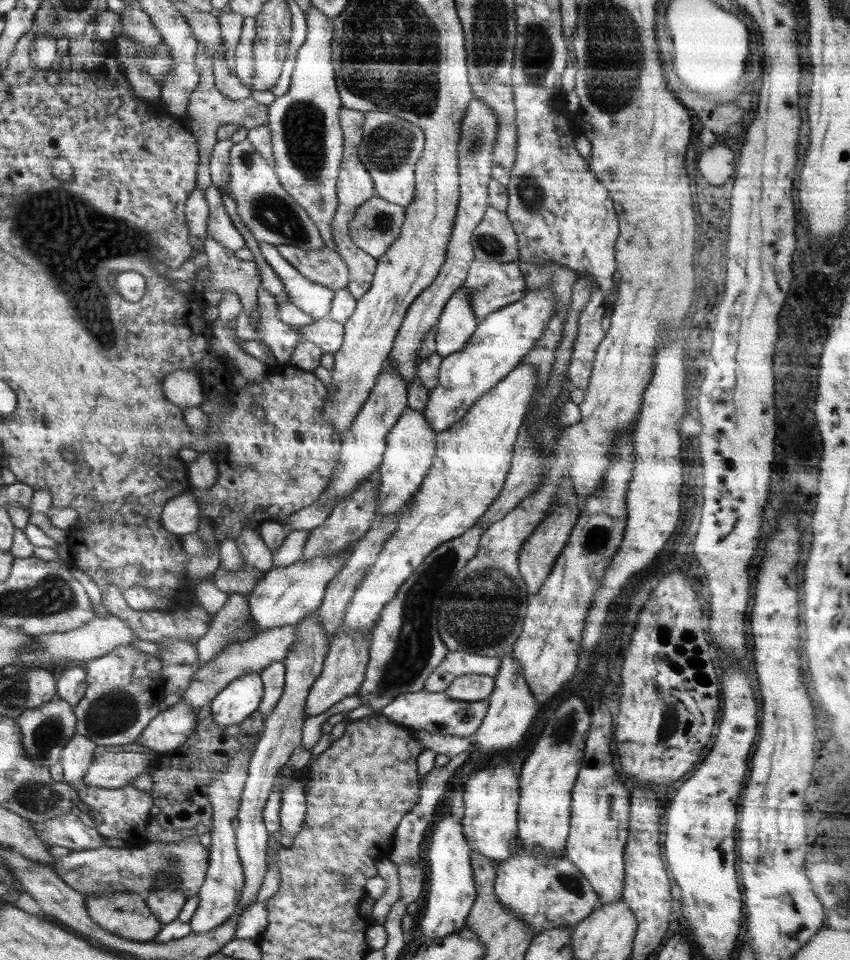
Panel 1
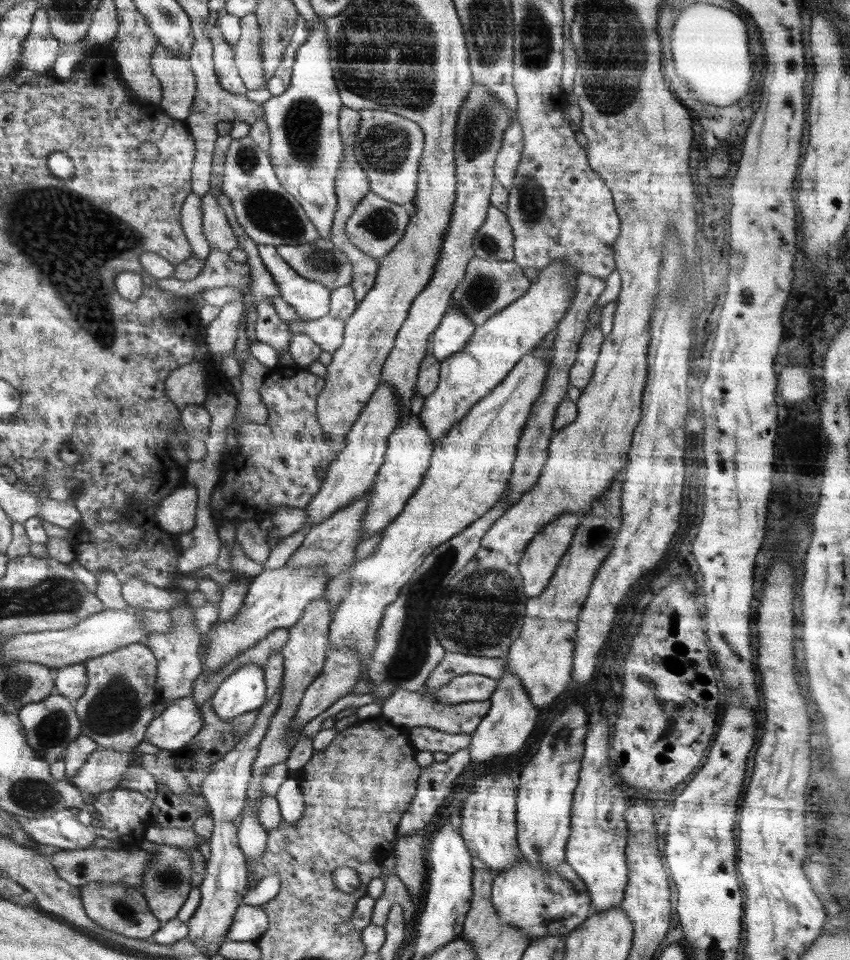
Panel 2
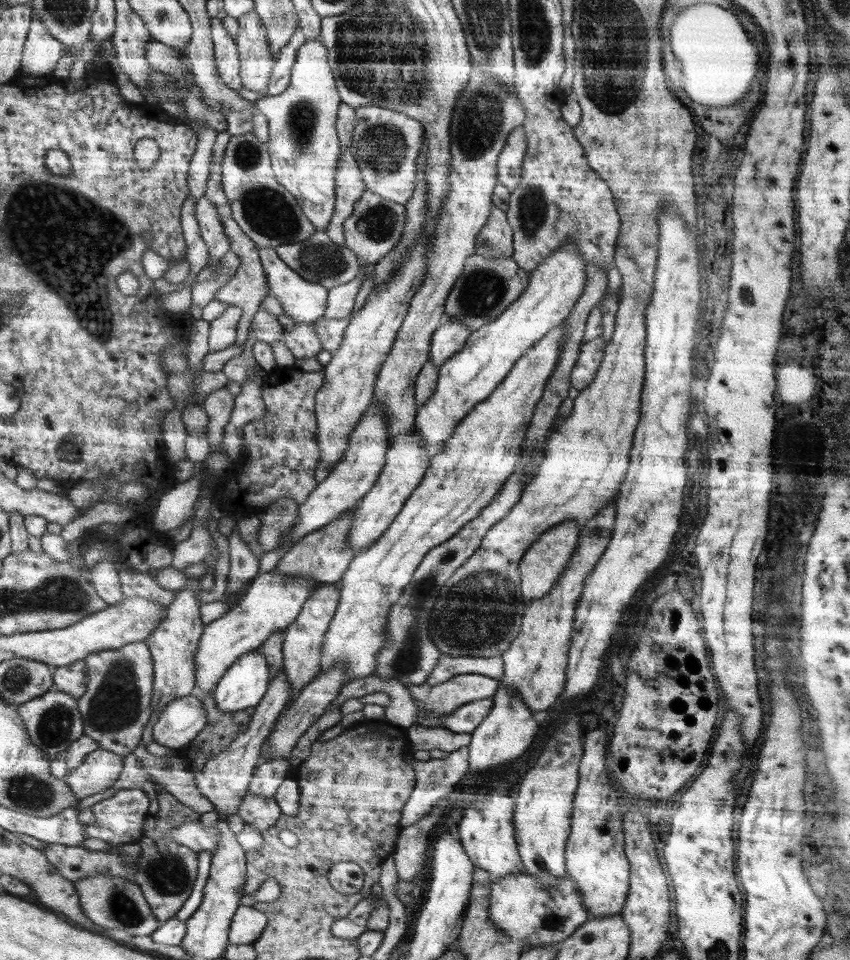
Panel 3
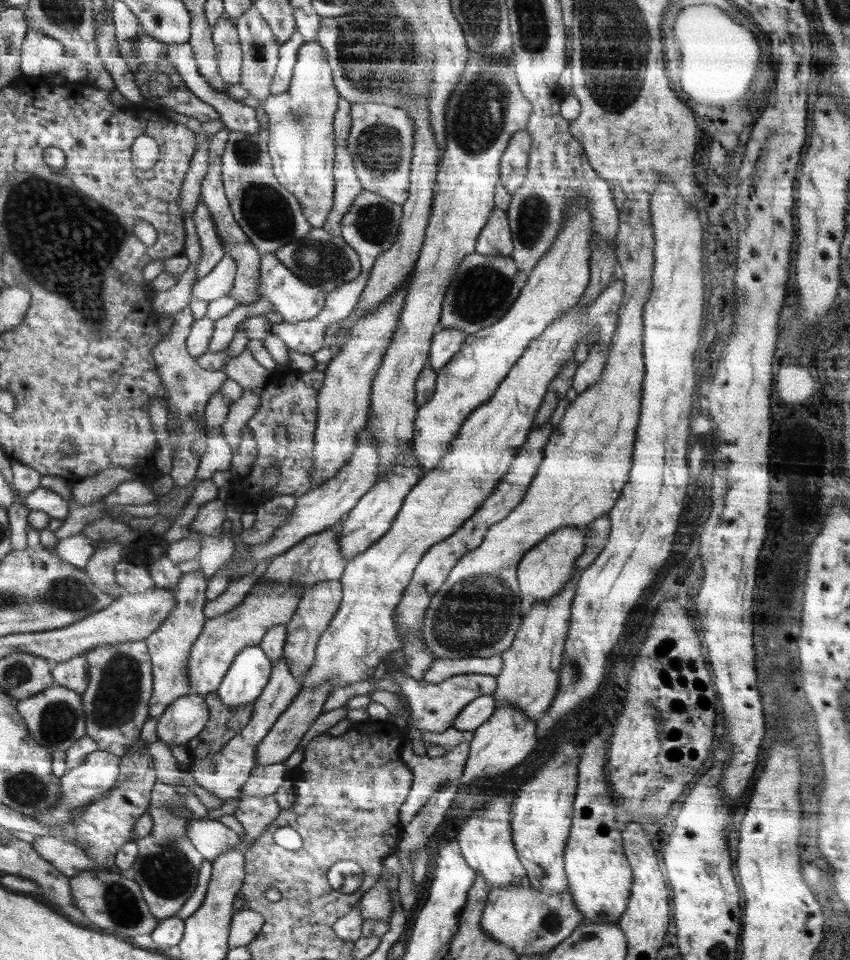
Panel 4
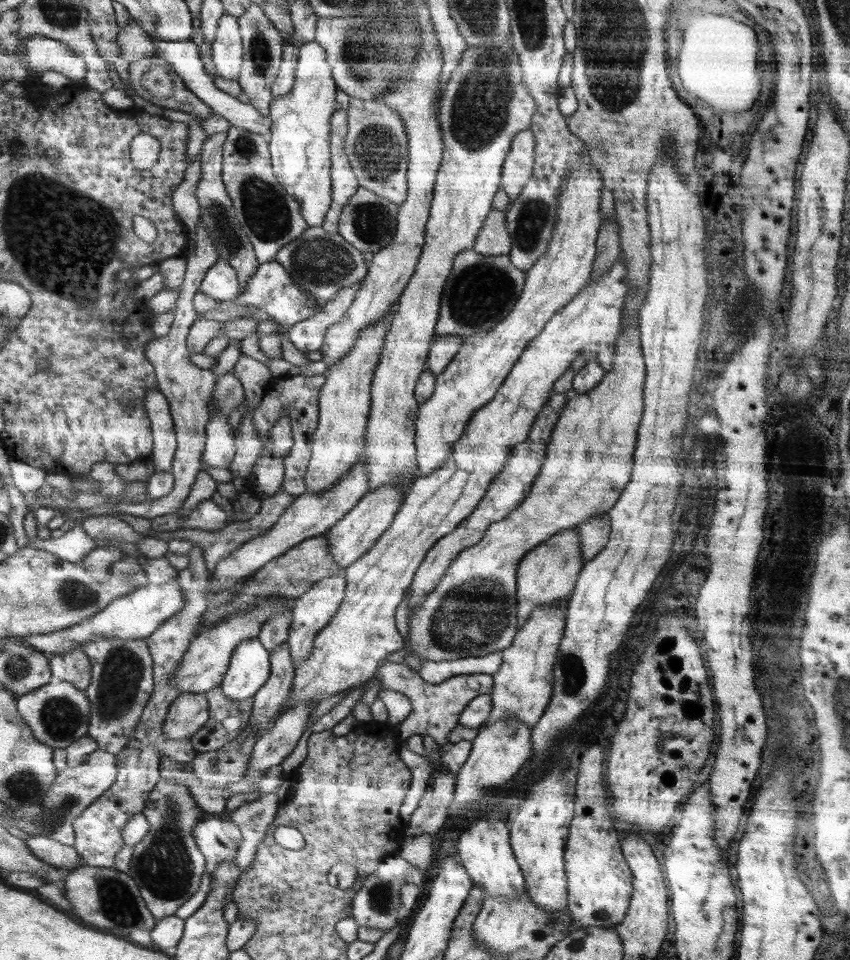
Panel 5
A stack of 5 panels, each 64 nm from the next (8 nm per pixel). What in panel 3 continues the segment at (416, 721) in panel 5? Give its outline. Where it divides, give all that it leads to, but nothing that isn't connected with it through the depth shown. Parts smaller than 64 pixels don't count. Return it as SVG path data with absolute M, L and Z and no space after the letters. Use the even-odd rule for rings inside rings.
M471 674L459 675L435 686L428 685L427 682L418 686L408 685L406 690L408 690L408 694L414 698L414 701L418 704L418 708L420 708L420 711L418 711L418 725L440 727L439 722L444 716L452 714L462 704L468 704L468 702L474 702L474 700L480 700L482 698L493 697L499 686L500 681L498 679L492 679L479 674Z

